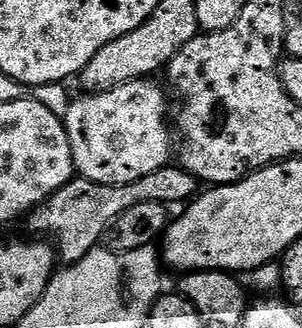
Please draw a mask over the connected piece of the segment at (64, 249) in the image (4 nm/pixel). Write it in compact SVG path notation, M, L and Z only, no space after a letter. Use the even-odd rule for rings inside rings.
M179 164L166 165L158 172L150 172L150 176L117 186L100 186L96 182L88 182L85 178L76 176L61 190L50 195L47 202L43 202L27 215L26 223L36 233L33 235L51 239L57 255L65 263L71 264L82 260L82 256L101 245L114 220L122 216L126 208L134 208L134 204L184 204L197 197L196 186L198 187L197 178Z

